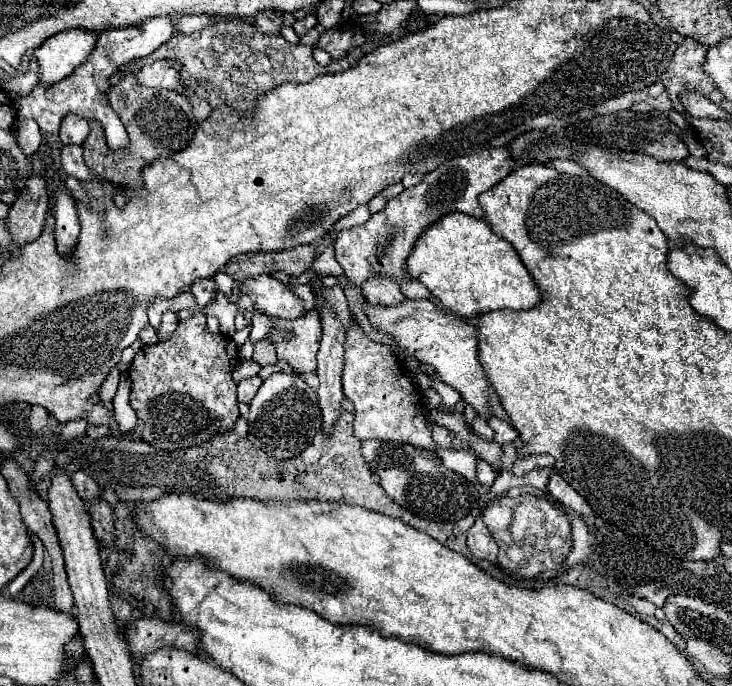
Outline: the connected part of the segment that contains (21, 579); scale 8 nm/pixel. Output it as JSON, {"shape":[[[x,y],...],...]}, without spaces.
{"shape":[[[30,532],[30,540],[32,540],[32,546],[34,546],[34,556],[32,556],[32,562],[8,584],[8,594],[10,596],[16,596],[22,588],[24,588],[24,584],[40,570],[40,566],[42,566],[42,556],[44,556],[44,546],[42,546],[42,542]]]}

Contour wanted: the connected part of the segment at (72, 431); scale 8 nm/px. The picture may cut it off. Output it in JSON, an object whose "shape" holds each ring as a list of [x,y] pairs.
{"shape":[[[85,418],[74,419],[68,422],[60,433],[64,442],[70,442],[70,440],[74,440],[74,438],[78,438],[78,436],[84,436],[86,434],[86,430],[88,427],[88,423]]]}

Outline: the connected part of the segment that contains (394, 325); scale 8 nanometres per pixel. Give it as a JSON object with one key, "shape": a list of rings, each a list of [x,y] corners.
{"shape":[[[406,298],[404,302],[394,306],[382,306],[382,304],[372,306],[366,302],[364,312],[374,330],[388,334],[398,348],[412,354],[416,360],[434,366],[442,382],[458,390],[462,400],[470,404],[478,416],[482,418],[490,416],[490,396],[494,396],[494,390],[478,362],[478,344],[476,344],[478,330],[474,324],[456,318],[454,314],[438,308],[430,300]]]}

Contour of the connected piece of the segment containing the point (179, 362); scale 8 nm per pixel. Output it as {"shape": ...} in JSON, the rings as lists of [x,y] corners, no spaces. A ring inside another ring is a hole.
{"shape":[[[196,314],[196,316],[192,316],[192,318],[190,318],[190,320],[180,320],[180,322],[178,322],[178,328],[176,328],[176,330],[174,330],[174,334],[172,334],[172,336],[170,336],[170,338],[168,338],[168,340],[166,340],[166,342],[158,342],[158,344],[154,344],[154,346],[142,346],[142,348],[140,348],[140,352],[138,352],[138,354],[136,354],[136,356],[134,356],[134,362],[132,362],[132,364],[130,364],[130,370],[128,370],[128,374],[130,374],[130,380],[132,380],[132,398],[130,398],[130,404],[132,404],[132,408],[134,408],[134,410],[136,410],[136,416],[138,416],[138,424],[136,424],[136,428],[134,428],[134,434],[136,434],[136,438],[140,438],[140,440],[144,440],[144,442],[148,442],[148,444],[152,444],[152,446],[154,446],[154,448],[160,448],[160,450],[178,450],[178,448],[192,448],[192,446],[194,446],[194,444],[204,444],[204,442],[210,442],[210,440],[212,440],[212,438],[216,438],[216,436],[218,436],[218,435],[219,435],[219,434],[227,434],[227,433],[228,433],[228,434],[230,434],[230,435],[232,435],[232,436],[235,436],[235,435],[233,435],[233,434],[232,434],[232,433],[231,433],[231,430],[232,430],[232,428],[234,428],[234,424],[236,424],[236,420],[238,420],[238,416],[240,416],[240,412],[238,412],[238,400],[236,400],[236,382],[234,382],[234,378],[232,378],[232,370],[234,370],[234,368],[236,368],[236,366],[238,366],[238,362],[240,362],[240,358],[238,358],[238,348],[236,348],[236,344],[234,344],[234,342],[232,342],[232,338],[228,338],[228,336],[224,336],[224,334],[212,334],[212,332],[208,332],[208,326],[206,326],[206,314]]]}

